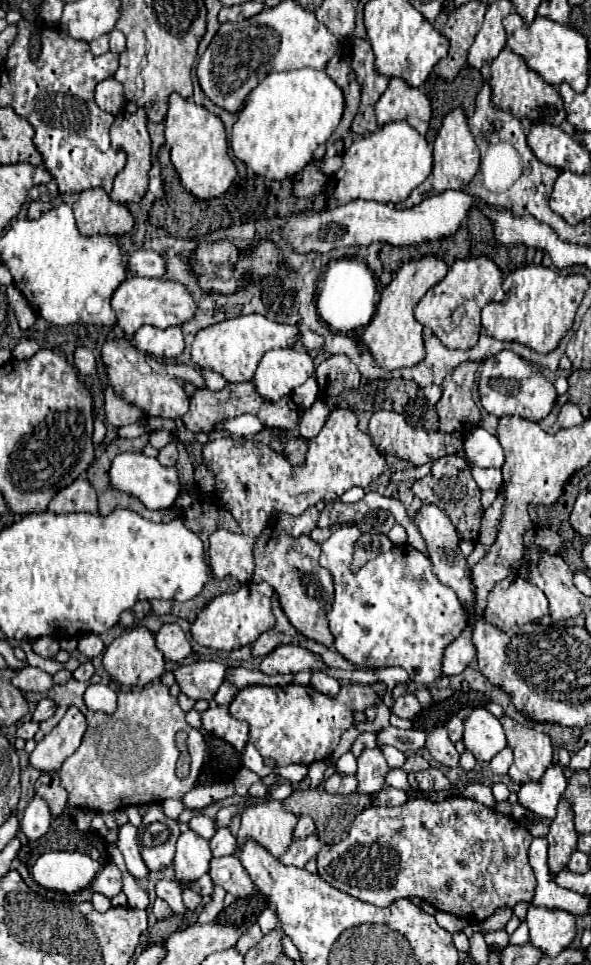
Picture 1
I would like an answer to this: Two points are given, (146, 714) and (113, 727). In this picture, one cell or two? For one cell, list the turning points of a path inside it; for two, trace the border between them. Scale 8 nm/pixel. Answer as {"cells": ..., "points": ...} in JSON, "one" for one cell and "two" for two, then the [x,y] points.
{"cells":"one","points":[[148,715]]}

